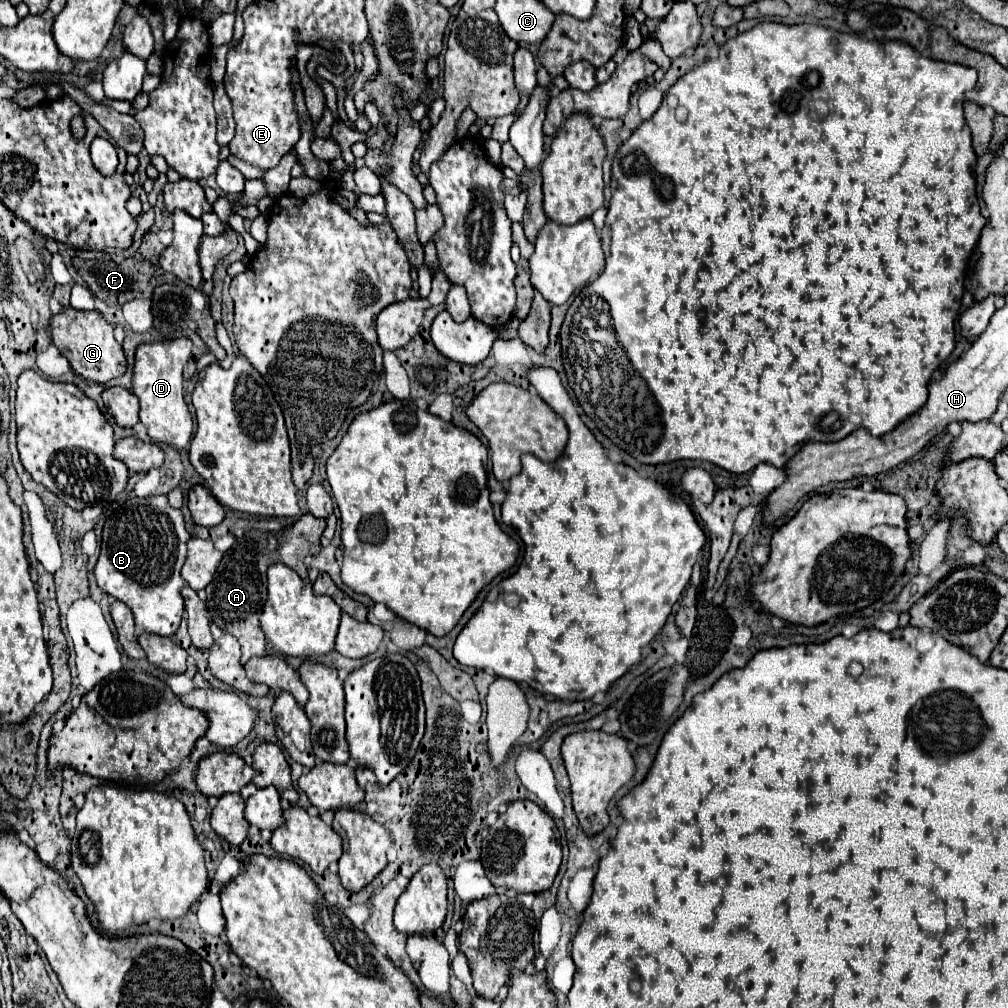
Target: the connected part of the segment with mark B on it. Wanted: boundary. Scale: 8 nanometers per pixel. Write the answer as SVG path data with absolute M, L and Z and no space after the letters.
M166 496L130 498L106 520L94 576L106 594L130 606L138 630L158 636L172 636L178 630L184 612L182 588L186 586L180 568L188 538L182 512L172 508Z

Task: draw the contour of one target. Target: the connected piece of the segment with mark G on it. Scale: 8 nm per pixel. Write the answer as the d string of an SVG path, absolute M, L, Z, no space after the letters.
M66 308L62 314L54 316L50 322L52 342L60 350L60 354L70 362L72 370L86 380L94 380L98 384L106 384L112 378L118 378L126 372L126 354L122 344L114 338L114 328L102 318L98 312L82 312L74 308Z

